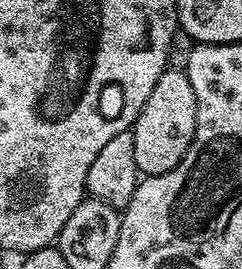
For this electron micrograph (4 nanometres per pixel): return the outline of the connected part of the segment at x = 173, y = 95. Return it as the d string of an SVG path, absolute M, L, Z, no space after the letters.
M167 68L157 79L149 99L145 99L145 107L137 115L133 128L133 159L137 159L137 167L143 177L165 175L181 163L185 151L189 151L191 142L195 140L195 124L197 123L197 95L193 95L193 83L189 83L186 72L182 69Z

